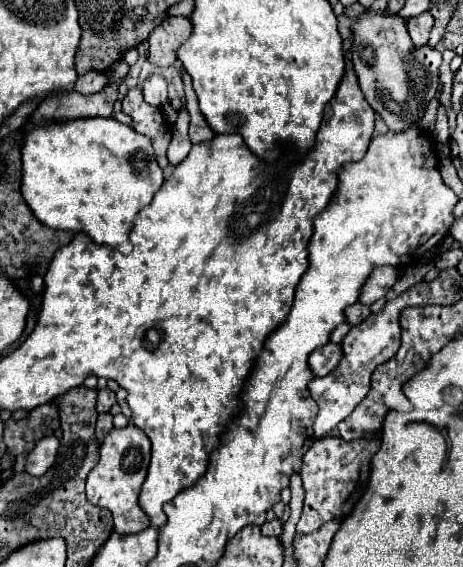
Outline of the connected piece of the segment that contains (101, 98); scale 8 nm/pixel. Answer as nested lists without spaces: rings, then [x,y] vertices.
[[[120,60],[112,70],[108,70],[108,82],[106,86],[96,92],[82,96],[78,92],[70,94],[54,94],[48,96],[38,110],[30,116],[32,122],[44,122],[44,120],[72,120],[72,118],[92,118],[92,116],[102,116],[108,118],[112,116],[112,104],[116,102],[118,86],[120,82],[128,76],[130,66]]]

